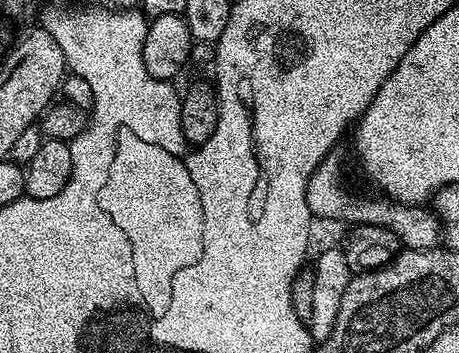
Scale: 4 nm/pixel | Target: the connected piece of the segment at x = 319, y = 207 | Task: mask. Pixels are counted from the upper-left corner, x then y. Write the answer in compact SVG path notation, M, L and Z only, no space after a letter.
M329 156L310 176L306 200L313 215L320 218L341 218L349 224L382 225L392 229L400 238L400 245L406 250L435 250L442 242L442 223L435 213L415 214L413 207L408 204L393 202L387 196L376 198L355 198L344 187L344 178L340 175L340 166L335 157Z

